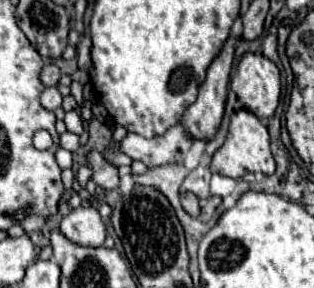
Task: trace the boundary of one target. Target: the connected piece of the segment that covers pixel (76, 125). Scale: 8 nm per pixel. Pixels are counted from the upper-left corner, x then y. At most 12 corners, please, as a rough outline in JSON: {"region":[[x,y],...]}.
{"region":[[78,111],[66,113],[70,133],[82,135],[84,121]]}

